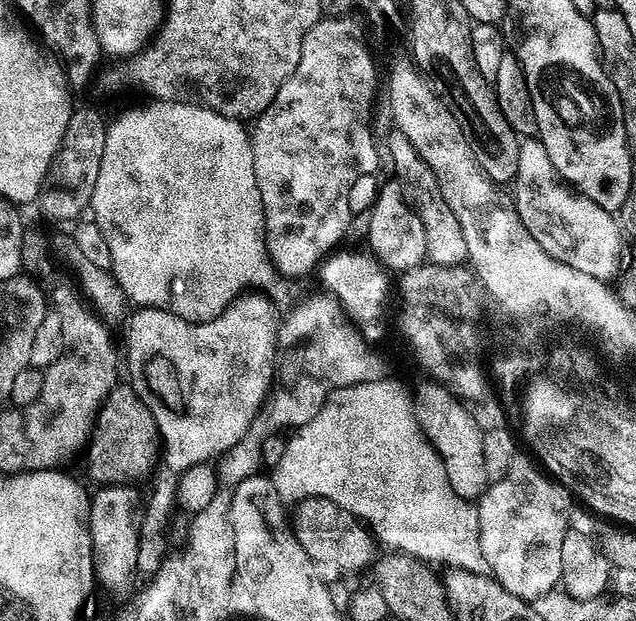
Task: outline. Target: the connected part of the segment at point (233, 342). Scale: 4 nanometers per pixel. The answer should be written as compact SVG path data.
M242 293L231 300L229 304L214 319L203 323L189 323L187 319L176 317L170 311L161 311L155 307L138 307L131 310L128 315L130 324L126 327L126 357L124 353L124 371L128 376L128 382L134 391L144 401L144 405L152 413L152 417L158 426L160 436L160 447L164 452L164 463L174 470L174 473L187 471L192 465L205 463L221 456L227 448L236 443L246 432L249 423L258 414L259 407L265 401L266 396L275 382L275 358L278 350L277 333L280 322L280 312L273 299L261 293Z

